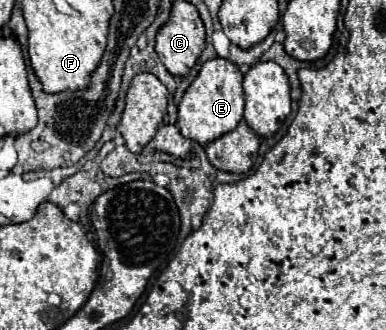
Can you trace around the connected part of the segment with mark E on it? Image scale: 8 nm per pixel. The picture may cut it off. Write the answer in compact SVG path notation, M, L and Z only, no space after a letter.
M215 58L205 62L199 70L199 76L193 80L193 84L189 86L179 104L179 118L177 118L179 132L189 140L207 146L215 138L235 130L235 126L243 120L245 96L241 84L243 74L231 60Z

